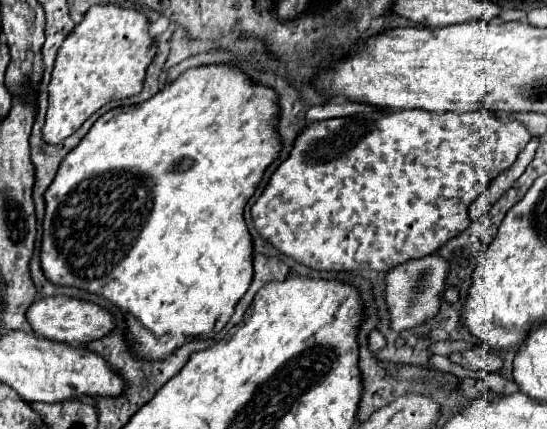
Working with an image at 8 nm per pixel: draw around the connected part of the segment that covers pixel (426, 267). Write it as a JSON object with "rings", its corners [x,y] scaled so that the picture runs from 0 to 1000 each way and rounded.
{"rings":[[[799,592],[740,611],[737,620],[715,625],[707,634],[707,671],[704,671],[704,699],[715,732],[715,765],[733,774],[755,760],[766,760],[781,741],[795,737],[803,727],[803,699],[814,681],[814,643],[821,634],[821,611],[810,606]]]}

